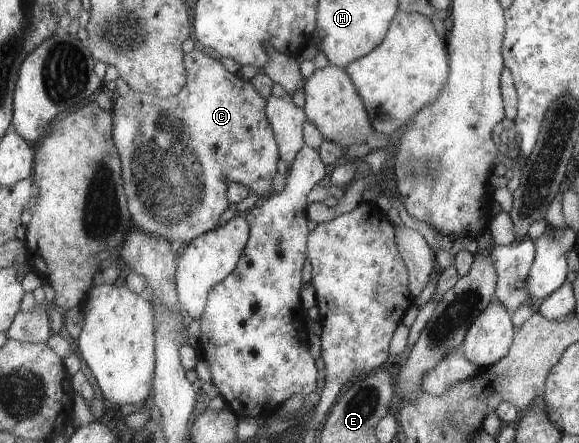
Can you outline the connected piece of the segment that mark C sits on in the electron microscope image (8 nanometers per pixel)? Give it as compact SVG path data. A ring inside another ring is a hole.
M192 51L191 53L187 53L184 59L188 70L188 81L185 88L183 88L179 94L162 99L151 93L130 91L126 95L115 96L111 110L116 120L114 122L114 138L117 148L120 150L122 178L124 180L124 188L128 194L128 203L134 224L141 229L142 233L150 237L164 239L170 243L175 242L175 240L180 240L183 247L186 247L191 241L195 241L197 237L218 227L219 218L223 216L223 212L227 210L227 205L229 204L229 198L227 198L227 184L238 182L245 185L249 188L250 193L255 192L258 194L258 203L267 200L267 198L275 194L273 179L275 175L278 174L277 164L279 164L281 155L280 143L277 142L272 122L269 120L268 114L266 113L268 99L265 100L249 80L241 80L235 73L227 72L227 70L223 68L221 62L213 59L206 52L201 54L200 51Z

